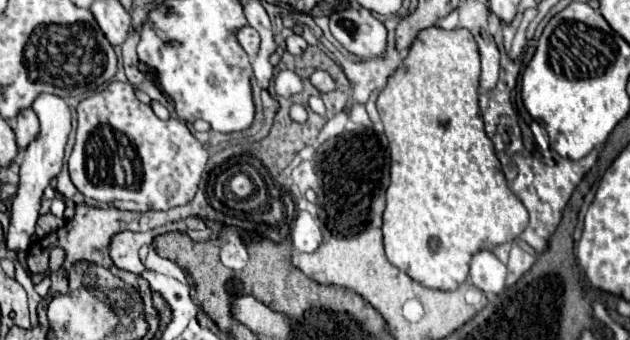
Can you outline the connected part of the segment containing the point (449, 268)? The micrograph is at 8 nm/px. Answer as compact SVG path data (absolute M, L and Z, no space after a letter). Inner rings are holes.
M428 27L418 33L414 43L410 45L410 51L408 51L402 67L398 67L388 77L388 83L380 91L378 101L376 101L380 119L384 123L384 133L390 143L390 179L392 179L390 187L386 191L386 206L383 213L382 245L384 245L384 255L394 267L408 273L414 281L418 281L430 289L442 289L442 291L458 289L468 279L468 263L476 251L494 249L500 243L514 241L528 227L528 211L522 205L522 201L510 191L510 187L504 179L500 161L494 155L494 145L488 139L488 135L484 133L484 121L480 117L480 107L478 107L478 77L480 77L480 55L478 55L476 41L468 29L446 31L440 27Z

